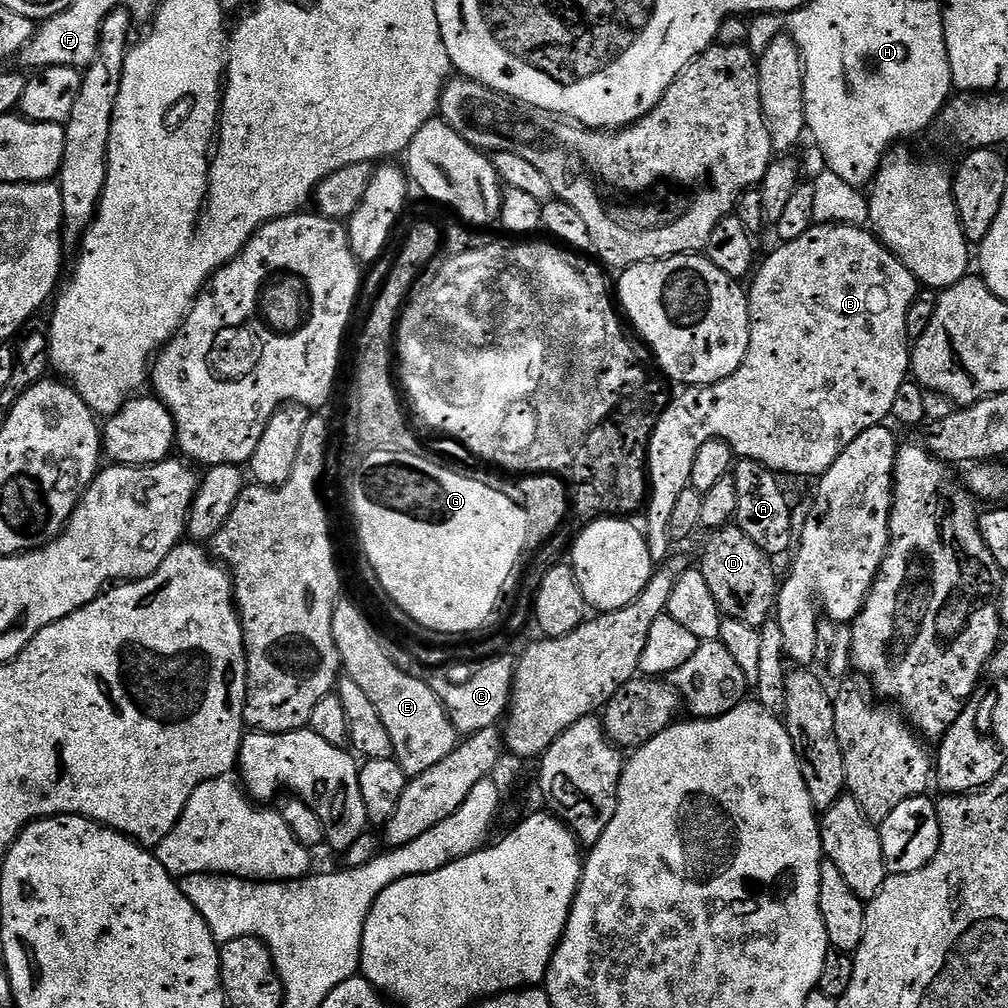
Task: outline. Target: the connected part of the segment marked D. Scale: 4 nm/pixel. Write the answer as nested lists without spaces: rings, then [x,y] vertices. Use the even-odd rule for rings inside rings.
[[[725,526],[715,529],[712,536],[704,544],[704,553],[700,556],[698,567],[702,578],[706,578],[706,586],[710,586],[710,594],[714,594],[714,602],[718,602],[721,613],[729,620],[746,622],[751,628],[761,629],[768,619],[773,615],[776,607],[776,594],[778,591],[778,576],[772,569],[773,561],[740,528]]]

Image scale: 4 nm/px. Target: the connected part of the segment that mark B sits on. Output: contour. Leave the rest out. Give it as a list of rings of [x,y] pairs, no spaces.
[[[813,223],[811,228],[802,234],[802,238],[783,241],[764,261],[759,261],[752,285],[747,285],[748,317],[750,318],[750,346],[746,350],[746,358],[730,378],[720,380],[717,384],[703,386],[688,386],[672,405],[661,411],[652,436],[648,440],[648,455],[646,457],[646,509],[648,508],[648,549],[653,561],[663,562],[669,559],[668,547],[674,544],[668,535],[670,517],[674,514],[674,505],[692,482],[692,463],[698,450],[710,440],[724,440],[732,447],[737,457],[753,460],[762,466],[772,469],[777,474],[785,472],[788,476],[813,476],[819,478],[830,466],[834,466],[834,458],[858,438],[866,430],[883,425],[892,415],[894,397],[898,389],[906,383],[910,376],[910,337],[906,330],[906,314],[910,310],[910,302],[914,302],[918,285],[914,274],[902,266],[902,262],[889,250],[878,237],[867,227],[856,227],[852,224],[841,223]]]

